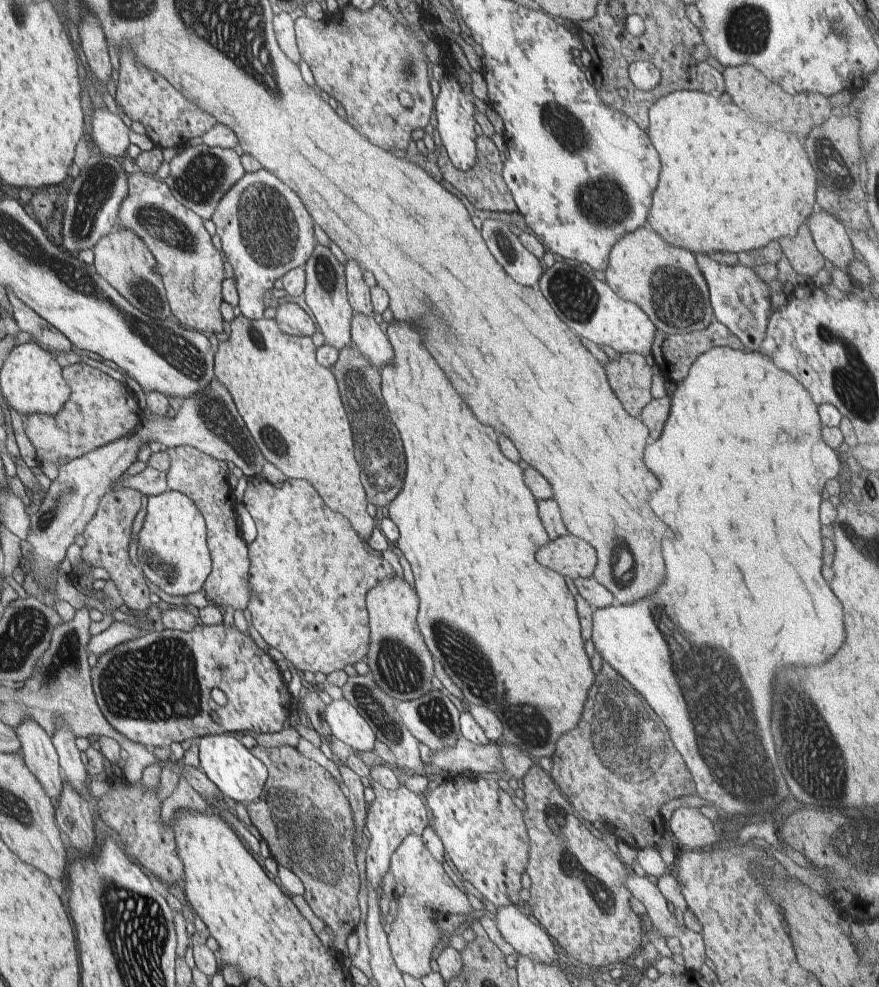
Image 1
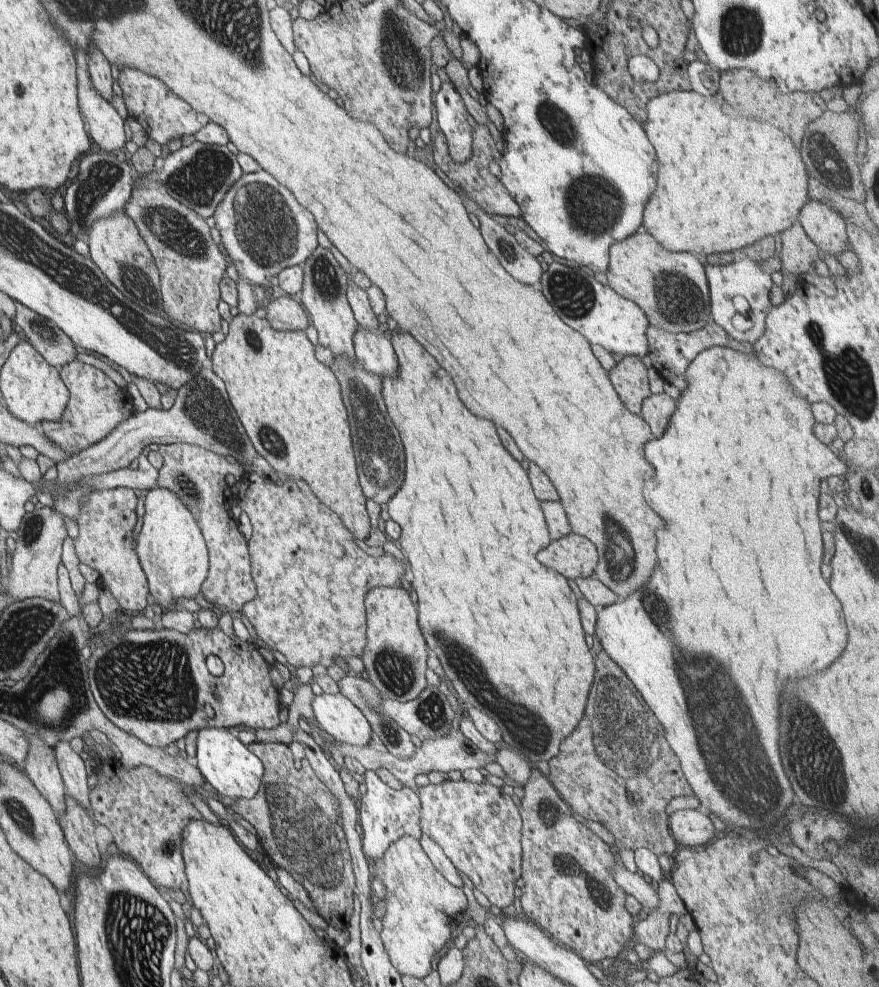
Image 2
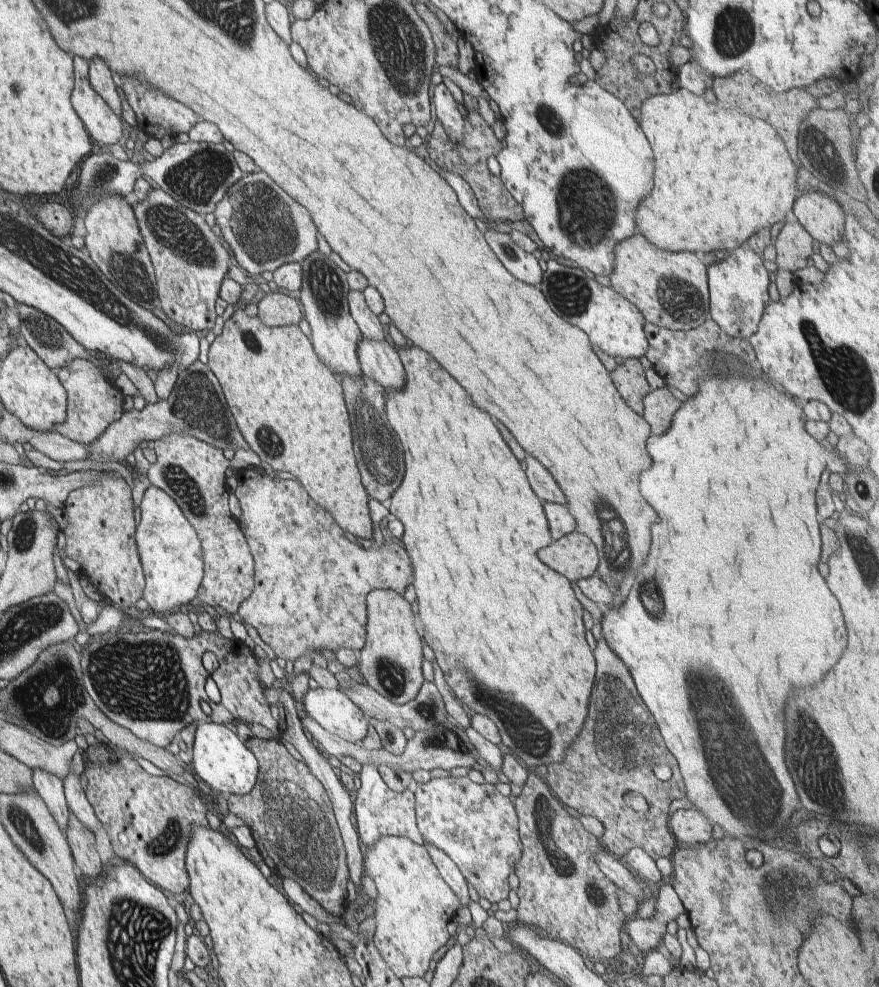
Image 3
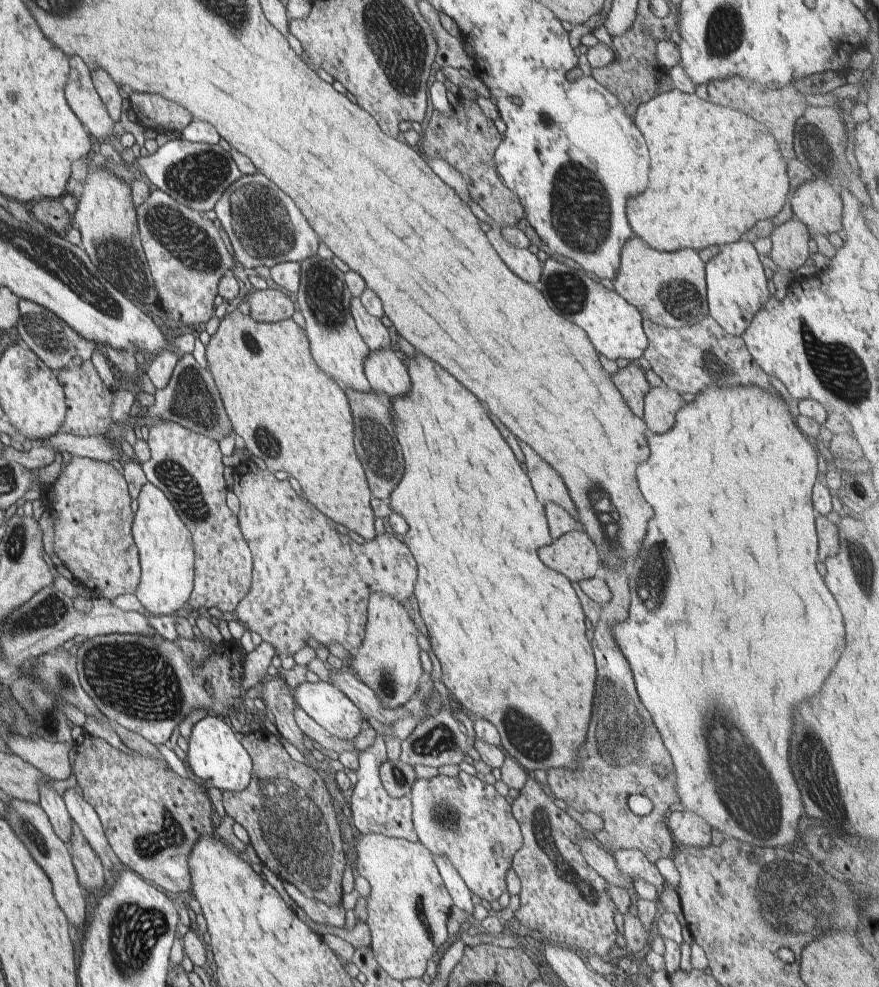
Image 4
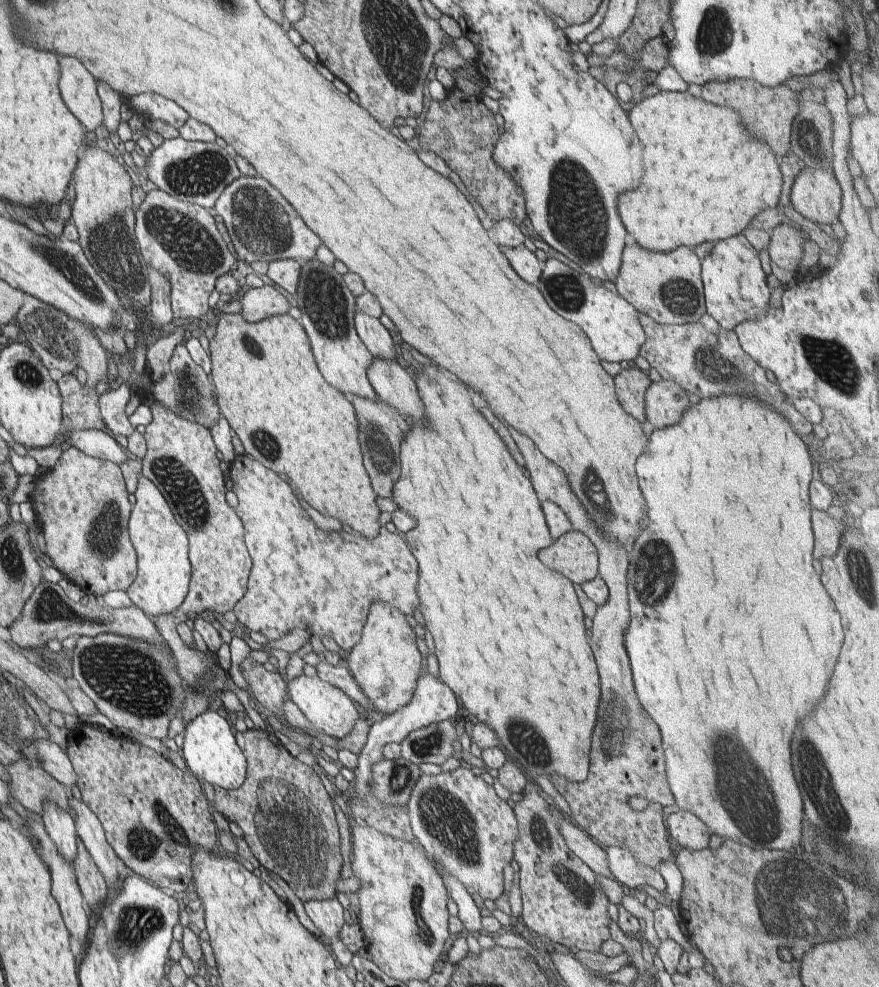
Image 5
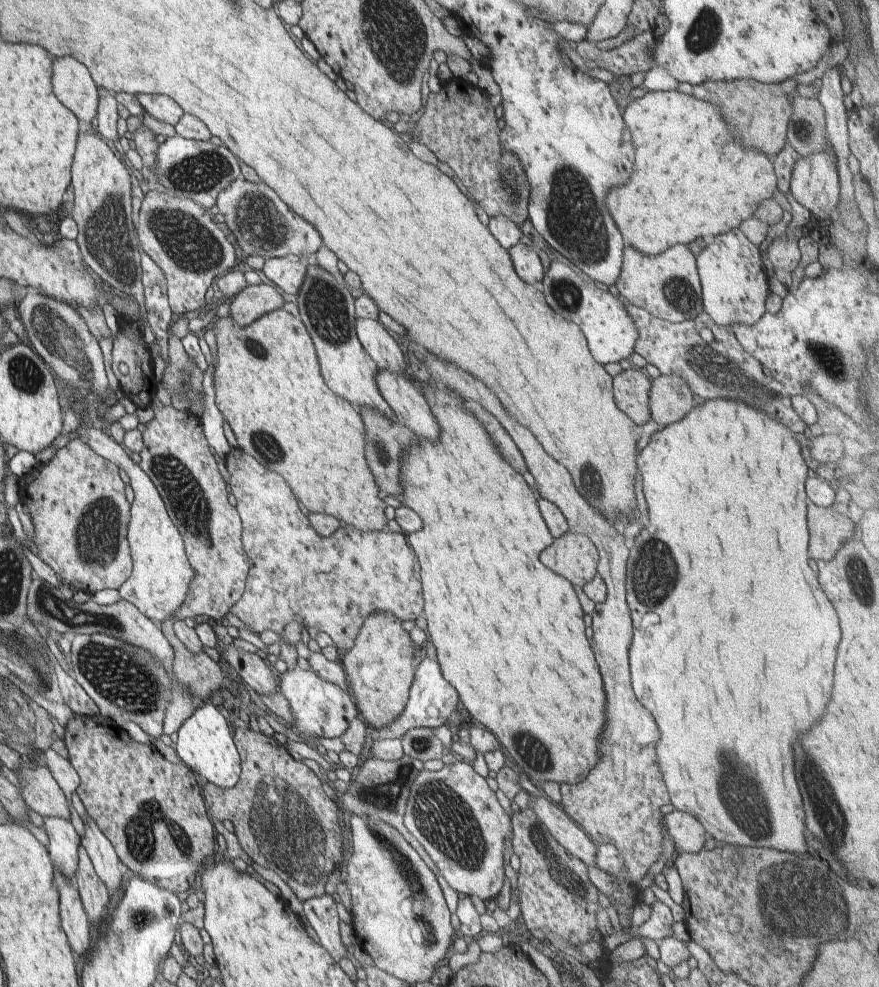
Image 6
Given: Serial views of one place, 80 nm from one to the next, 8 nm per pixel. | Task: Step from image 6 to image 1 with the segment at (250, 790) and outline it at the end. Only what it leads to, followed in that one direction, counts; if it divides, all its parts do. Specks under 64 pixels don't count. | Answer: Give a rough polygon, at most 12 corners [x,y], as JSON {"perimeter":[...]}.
{"perimeter":[[256,745],[269,772],[245,804],[258,837],[346,938],[360,921],[352,808],[289,745]]}

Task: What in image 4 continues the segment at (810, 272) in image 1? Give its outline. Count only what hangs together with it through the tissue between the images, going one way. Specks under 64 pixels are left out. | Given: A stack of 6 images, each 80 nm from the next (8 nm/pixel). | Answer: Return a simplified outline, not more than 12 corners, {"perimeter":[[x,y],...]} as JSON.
{"perimeter":[[798,219],[771,233],[769,257],[778,268],[802,268],[811,256],[811,234]]}

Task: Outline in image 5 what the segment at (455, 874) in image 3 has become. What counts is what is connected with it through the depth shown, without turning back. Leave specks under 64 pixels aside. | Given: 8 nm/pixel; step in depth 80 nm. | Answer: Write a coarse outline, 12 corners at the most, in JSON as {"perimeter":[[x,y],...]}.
{"perimeter":[[440,863],[437,870],[467,933],[482,929],[472,895]]}

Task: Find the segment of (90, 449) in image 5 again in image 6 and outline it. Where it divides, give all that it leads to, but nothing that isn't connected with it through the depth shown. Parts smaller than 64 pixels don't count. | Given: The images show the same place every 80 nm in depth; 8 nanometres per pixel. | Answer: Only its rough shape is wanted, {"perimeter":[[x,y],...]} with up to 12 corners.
{"perimeter":[[76,437],[124,470],[132,576],[120,596],[157,624],[188,600],[194,569],[164,500],[130,452]]}

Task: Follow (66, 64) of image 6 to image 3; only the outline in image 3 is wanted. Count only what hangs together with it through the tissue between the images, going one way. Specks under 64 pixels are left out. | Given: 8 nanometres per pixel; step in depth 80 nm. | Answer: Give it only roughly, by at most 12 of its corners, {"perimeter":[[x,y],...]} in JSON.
{"perimeter":[[75,55],[71,103],[88,134],[107,149],[122,118],[92,88],[89,62]]}

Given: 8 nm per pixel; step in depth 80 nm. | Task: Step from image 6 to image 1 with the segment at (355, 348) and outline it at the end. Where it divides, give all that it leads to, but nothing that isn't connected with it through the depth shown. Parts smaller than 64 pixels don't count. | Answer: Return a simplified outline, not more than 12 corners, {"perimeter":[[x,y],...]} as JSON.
{"perimeter":[[318,243],[305,298],[325,343],[353,344],[345,266]]}

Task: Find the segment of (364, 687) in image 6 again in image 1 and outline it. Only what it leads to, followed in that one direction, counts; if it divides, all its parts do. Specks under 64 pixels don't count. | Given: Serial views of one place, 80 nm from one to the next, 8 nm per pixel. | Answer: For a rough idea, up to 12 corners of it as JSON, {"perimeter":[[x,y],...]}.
{"perimeter":[[394,575],[367,592],[364,660],[394,703],[434,688],[419,598]]}

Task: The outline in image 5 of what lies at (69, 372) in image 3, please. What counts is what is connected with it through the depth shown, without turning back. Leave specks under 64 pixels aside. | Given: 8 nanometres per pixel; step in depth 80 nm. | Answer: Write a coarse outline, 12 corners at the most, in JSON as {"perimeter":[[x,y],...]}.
{"perimeter":[[82,374],[57,381],[62,431],[108,431],[98,386]]}

